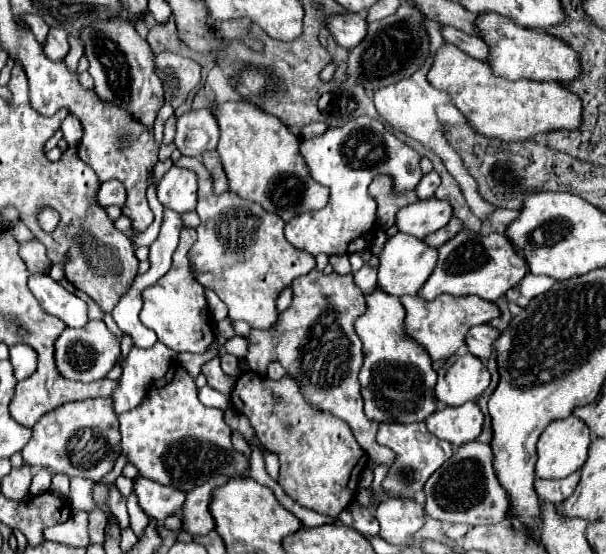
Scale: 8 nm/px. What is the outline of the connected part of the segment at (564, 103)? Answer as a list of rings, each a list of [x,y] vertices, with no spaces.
[[[443,44],[437,50],[437,54],[433,56],[433,64],[427,72],[427,80],[431,86],[447,92],[453,98],[455,106],[467,118],[471,128],[475,128],[479,134],[489,138],[499,138],[505,142],[529,140],[535,134],[545,134],[549,130],[561,130],[561,128],[575,130],[581,122],[581,100],[577,100],[577,96],[573,96],[573,92],[569,92],[565,86],[557,82],[533,82],[533,80],[509,82],[505,78],[493,76],[493,72],[489,72],[489,66],[485,62],[465,56],[465,52],[461,52],[459,48],[453,48],[453,44]]]

